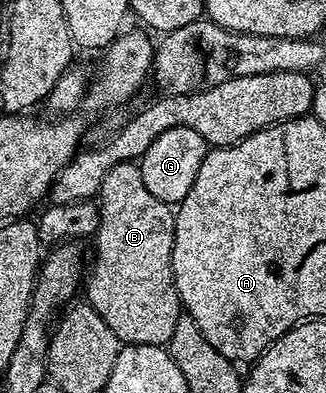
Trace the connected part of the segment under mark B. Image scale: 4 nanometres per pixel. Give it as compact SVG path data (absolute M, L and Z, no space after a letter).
M136 162L117 163L103 177L103 185L99 192L99 210L101 220L97 226L97 234L95 242L97 248L93 251L93 268L88 268L87 278L83 283L83 295L87 302L93 306L95 313L99 313L99 317L103 317L103 321L107 321L107 325L111 328L111 333L115 333L115 337L119 337L122 344L128 345L155 345L156 347L165 347L171 341L171 333L175 333L175 321L179 321L179 317L183 314L181 298L179 293L173 288L173 220L175 211L170 204L159 201L159 197L154 197L147 185L143 185L143 173L140 166Z

